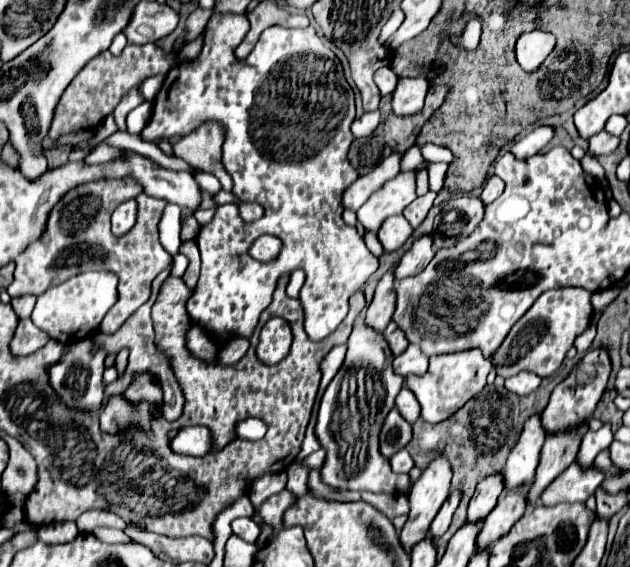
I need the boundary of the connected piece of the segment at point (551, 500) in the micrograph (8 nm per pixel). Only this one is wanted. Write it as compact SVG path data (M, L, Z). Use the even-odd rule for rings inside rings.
M574 462L570 468L566 468L552 484L544 490L540 502L544 506L560 504L560 502L586 502L600 482L604 480L604 474L596 468L580 470L580 466Z

